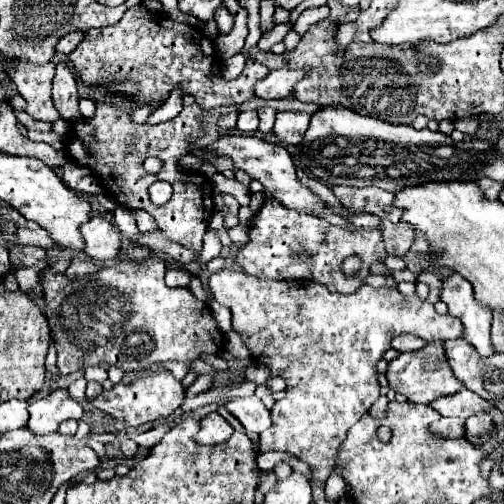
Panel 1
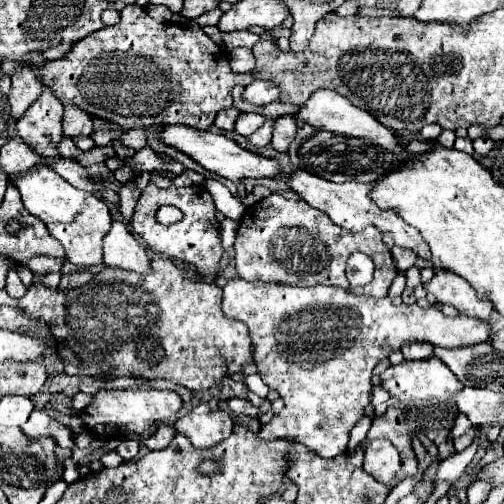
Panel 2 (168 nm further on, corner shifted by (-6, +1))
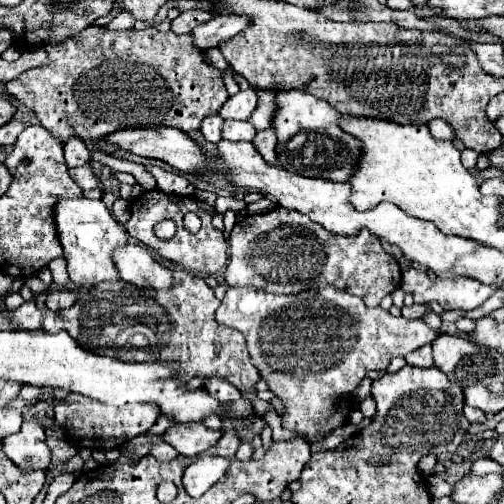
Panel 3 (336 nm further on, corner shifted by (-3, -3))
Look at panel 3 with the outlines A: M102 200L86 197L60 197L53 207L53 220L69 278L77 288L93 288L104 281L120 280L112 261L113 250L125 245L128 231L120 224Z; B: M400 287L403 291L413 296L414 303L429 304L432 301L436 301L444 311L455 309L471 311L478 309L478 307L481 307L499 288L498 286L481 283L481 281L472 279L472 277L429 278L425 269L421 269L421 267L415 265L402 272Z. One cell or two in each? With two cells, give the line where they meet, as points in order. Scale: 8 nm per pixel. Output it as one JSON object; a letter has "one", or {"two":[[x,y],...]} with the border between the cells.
{"A":"one","B":"one"}

